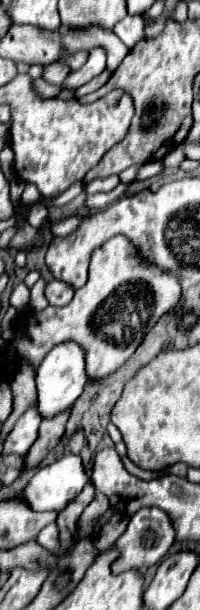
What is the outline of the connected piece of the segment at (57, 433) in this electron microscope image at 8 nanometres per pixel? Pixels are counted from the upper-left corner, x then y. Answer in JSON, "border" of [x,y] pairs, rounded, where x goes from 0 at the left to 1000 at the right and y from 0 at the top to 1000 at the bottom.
{"border":[[[345,670],[295,677],[285,684],[265,687],[225,687],[205,690],[205,700],[195,700],[195,716],[185,723],[165,726],[165,733],[145,736],[145,743],[125,746],[125,766],[115,772],[145,772],[145,769],[175,769],[215,752],[225,746],[295,726],[315,707],[325,707],[325,690],[345,684]]]}

